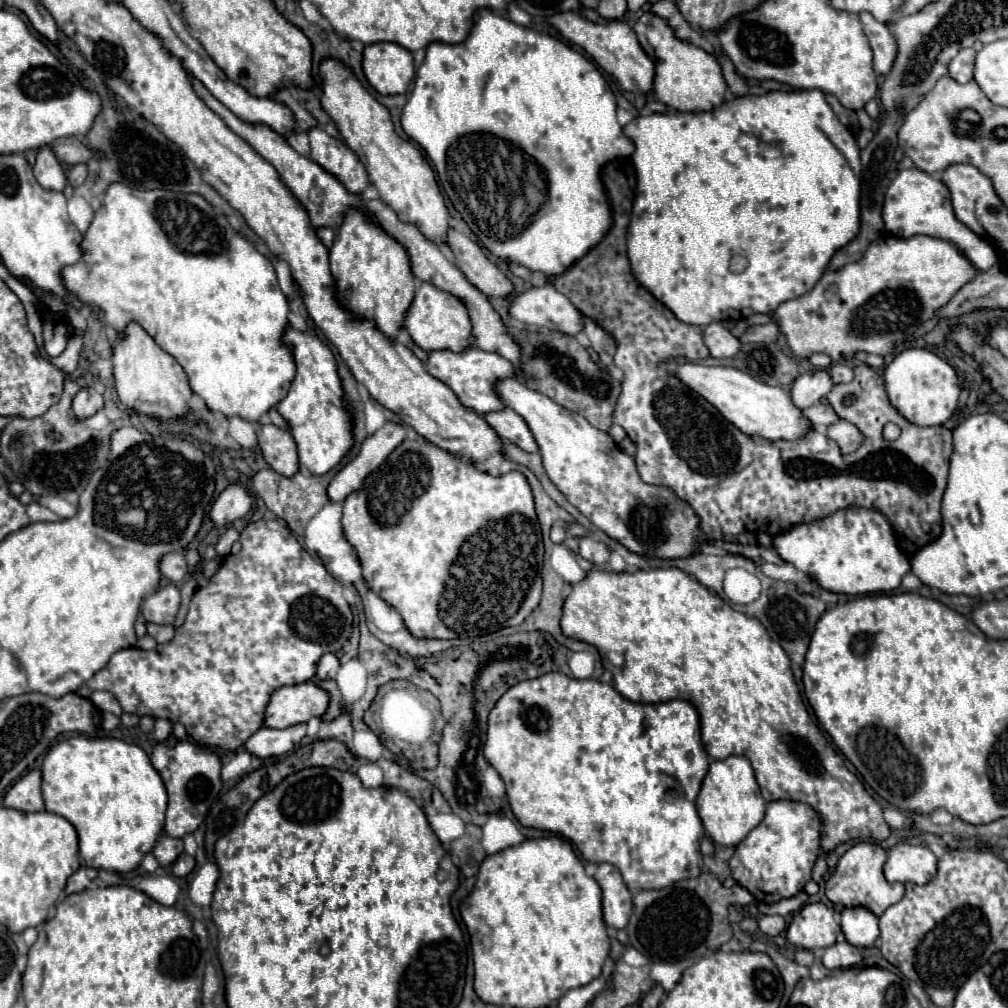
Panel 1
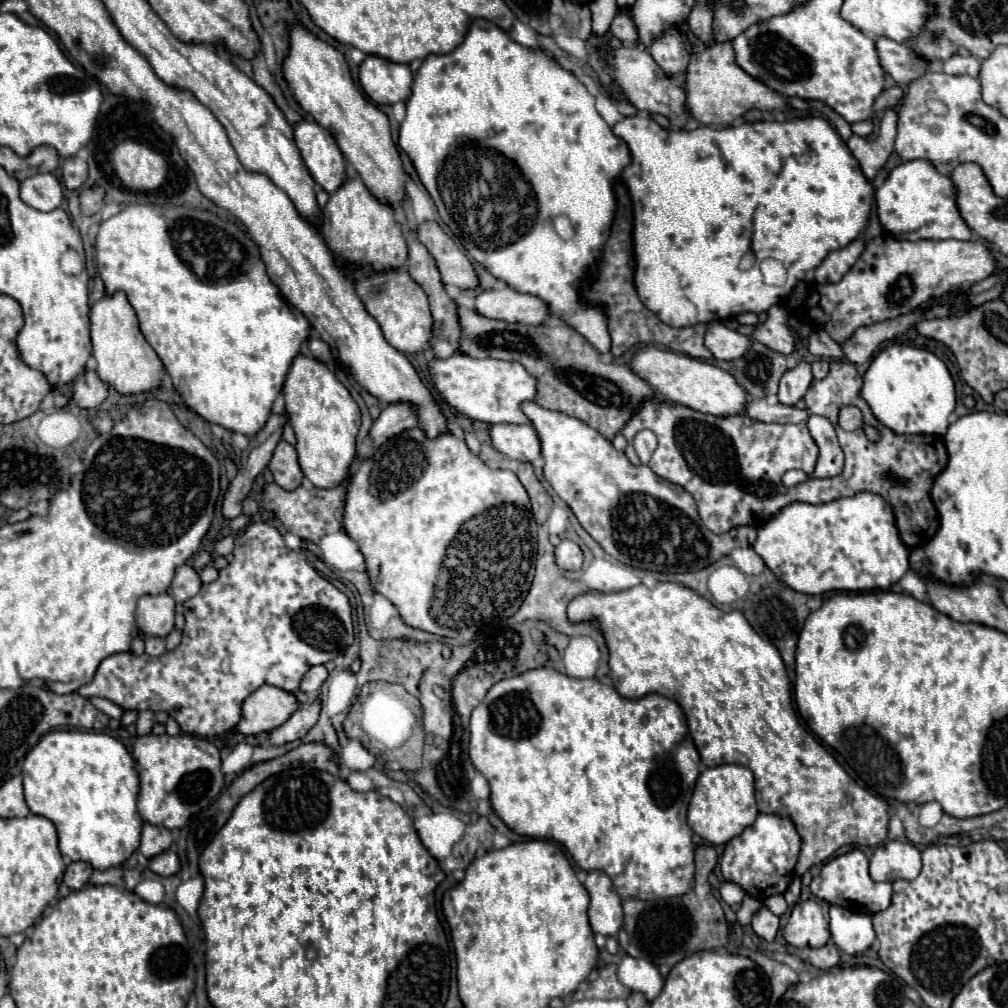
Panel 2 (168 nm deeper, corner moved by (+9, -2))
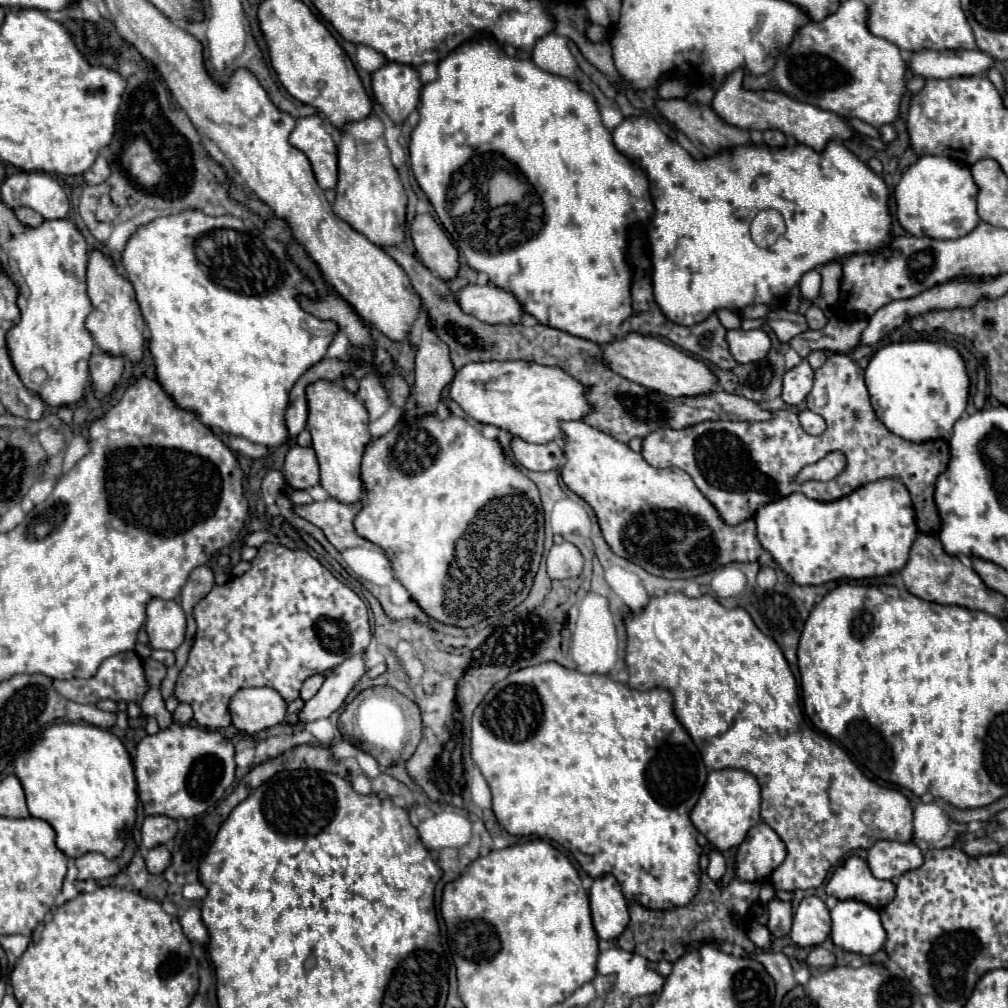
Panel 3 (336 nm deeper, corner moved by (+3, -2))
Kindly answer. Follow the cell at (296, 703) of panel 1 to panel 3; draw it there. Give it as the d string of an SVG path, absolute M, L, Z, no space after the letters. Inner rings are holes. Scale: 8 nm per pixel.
M272 687L240 689L230 701L232 725L244 733L258 733L280 725L286 717L288 703Z

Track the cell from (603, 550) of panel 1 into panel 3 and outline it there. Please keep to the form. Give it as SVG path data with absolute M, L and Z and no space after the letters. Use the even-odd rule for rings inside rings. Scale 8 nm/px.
M564 541L560 545L552 545L548 553L548 575L552 579L568 579L578 577L582 573L582 553L576 545Z

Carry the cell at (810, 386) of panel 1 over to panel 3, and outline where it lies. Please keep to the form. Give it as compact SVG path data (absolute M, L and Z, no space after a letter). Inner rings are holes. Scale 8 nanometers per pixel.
M803 359L800 365L796 365L790 371L786 371L782 399L788 405L798 405L810 393L812 383L814 383L814 369L810 367L807 359Z

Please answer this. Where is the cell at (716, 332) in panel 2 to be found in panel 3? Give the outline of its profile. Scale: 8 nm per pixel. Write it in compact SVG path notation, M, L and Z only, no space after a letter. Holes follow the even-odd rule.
M752 329L752 331L728 331L726 341L730 347L732 357L738 363L754 363L766 357L770 349L770 337L762 329Z

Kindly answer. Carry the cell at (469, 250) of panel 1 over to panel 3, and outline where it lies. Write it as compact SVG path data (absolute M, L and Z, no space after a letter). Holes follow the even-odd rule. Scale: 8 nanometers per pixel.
M416 215L410 227L410 235L414 239L416 251L422 257L422 263L432 273L438 273L438 277L442 277L444 281L458 275L458 251L446 237L442 225L436 223L432 215Z

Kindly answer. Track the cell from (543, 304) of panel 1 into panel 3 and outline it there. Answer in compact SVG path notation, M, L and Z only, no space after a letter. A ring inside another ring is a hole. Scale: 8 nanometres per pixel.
M493 283L468 285L458 293L460 307L484 323L520 323L522 303Z

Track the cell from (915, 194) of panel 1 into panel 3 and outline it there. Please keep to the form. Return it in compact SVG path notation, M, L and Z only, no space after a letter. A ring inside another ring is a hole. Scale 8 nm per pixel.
M924 155L906 169L894 189L898 223L914 237L958 239L968 235L980 223L976 213L976 193L978 187L966 165L946 157Z

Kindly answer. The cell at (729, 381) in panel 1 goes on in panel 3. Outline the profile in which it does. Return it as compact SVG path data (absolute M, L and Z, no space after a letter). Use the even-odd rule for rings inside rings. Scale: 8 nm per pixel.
M628 333L626 337L614 339L610 345L602 347L602 351L612 371L616 371L618 375L634 383L640 383L652 391L658 391L670 397L710 395L718 387L718 377L710 371L710 367L704 361L694 359L692 355L686 355L678 347L668 345L648 335Z

